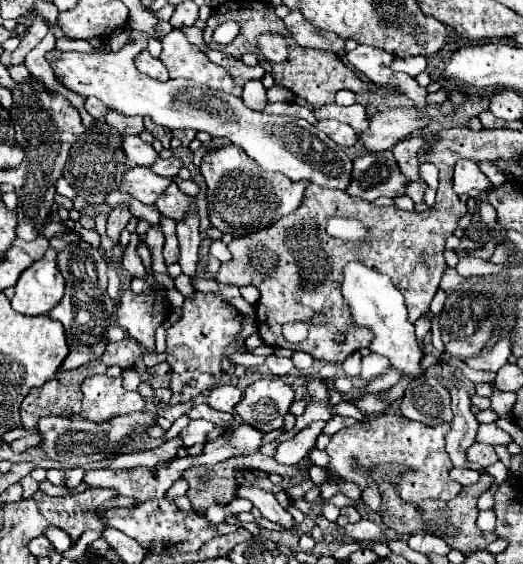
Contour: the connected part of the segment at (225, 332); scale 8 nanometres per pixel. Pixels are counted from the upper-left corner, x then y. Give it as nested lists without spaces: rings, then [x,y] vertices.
[[[196,291],[194,299],[186,299],[182,307],[182,317],[178,323],[174,323],[168,329],[166,337],[166,361],[172,365],[170,373],[170,387],[172,387],[172,401],[176,403],[188,403],[194,401],[198,395],[202,395],[206,389],[212,389],[220,377],[220,359],[224,353],[224,347],[234,341],[234,337],[240,331],[240,313],[230,311],[230,301],[216,293],[202,293]]]

